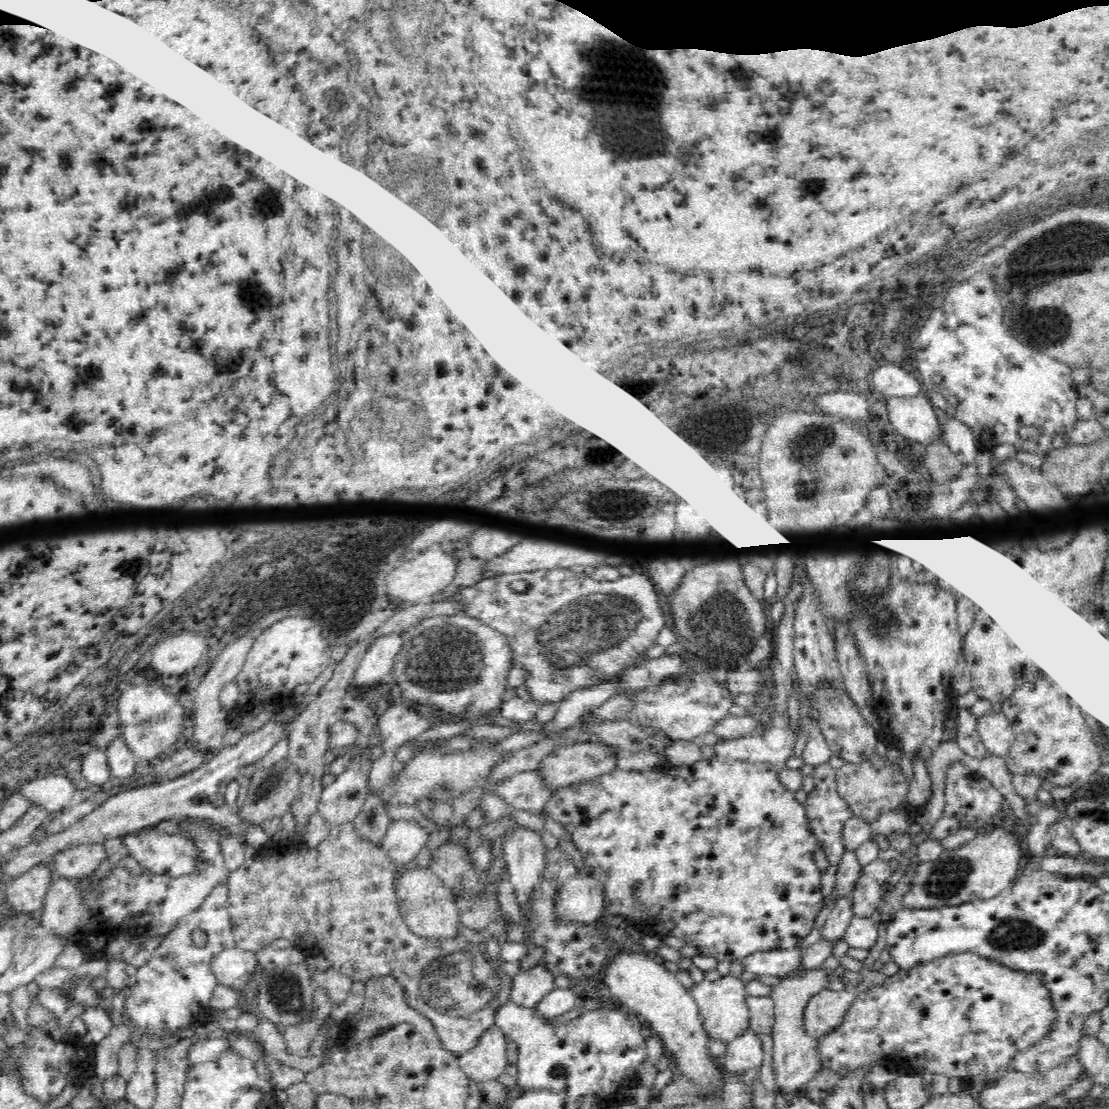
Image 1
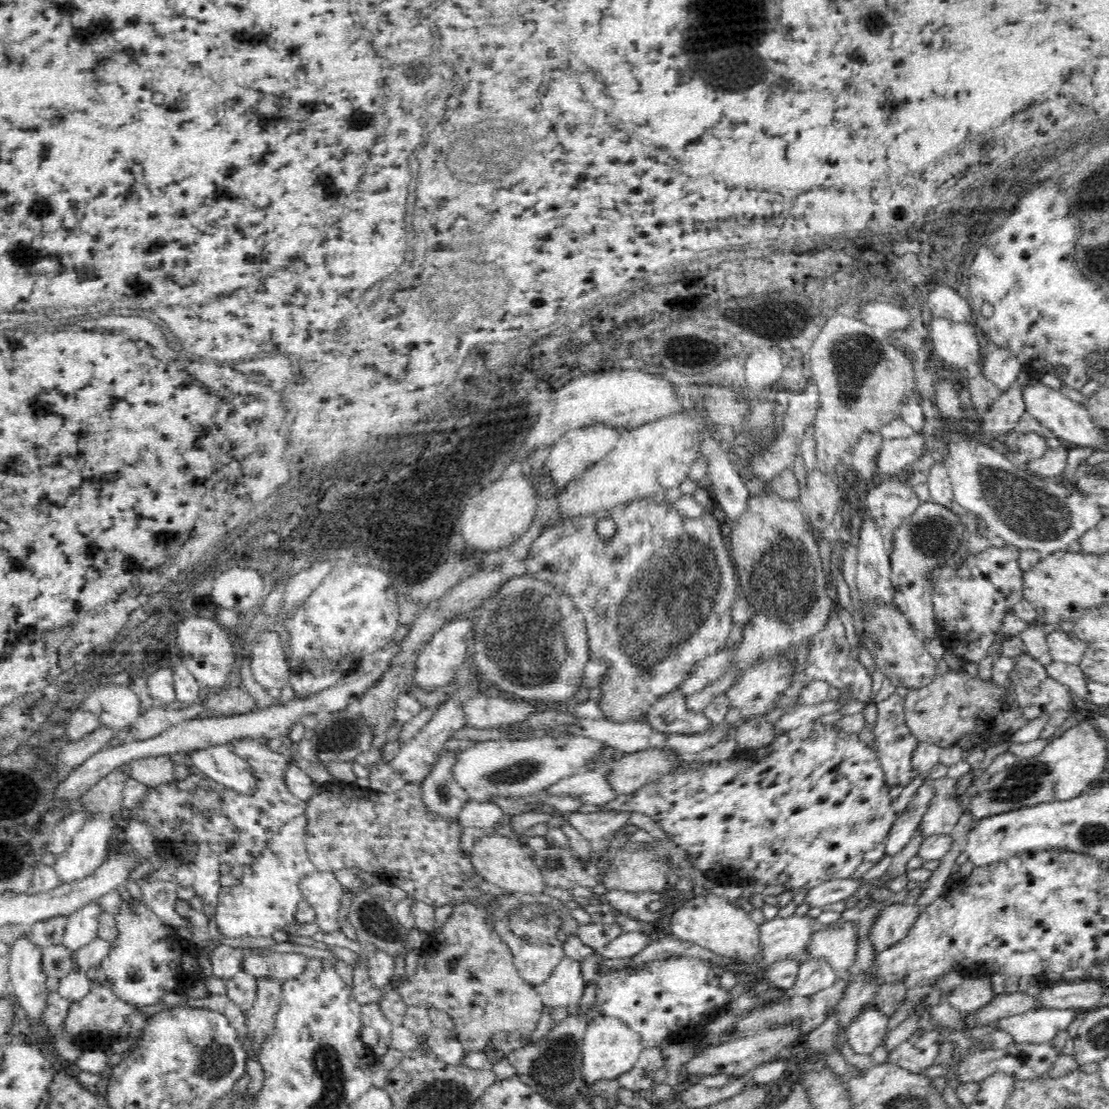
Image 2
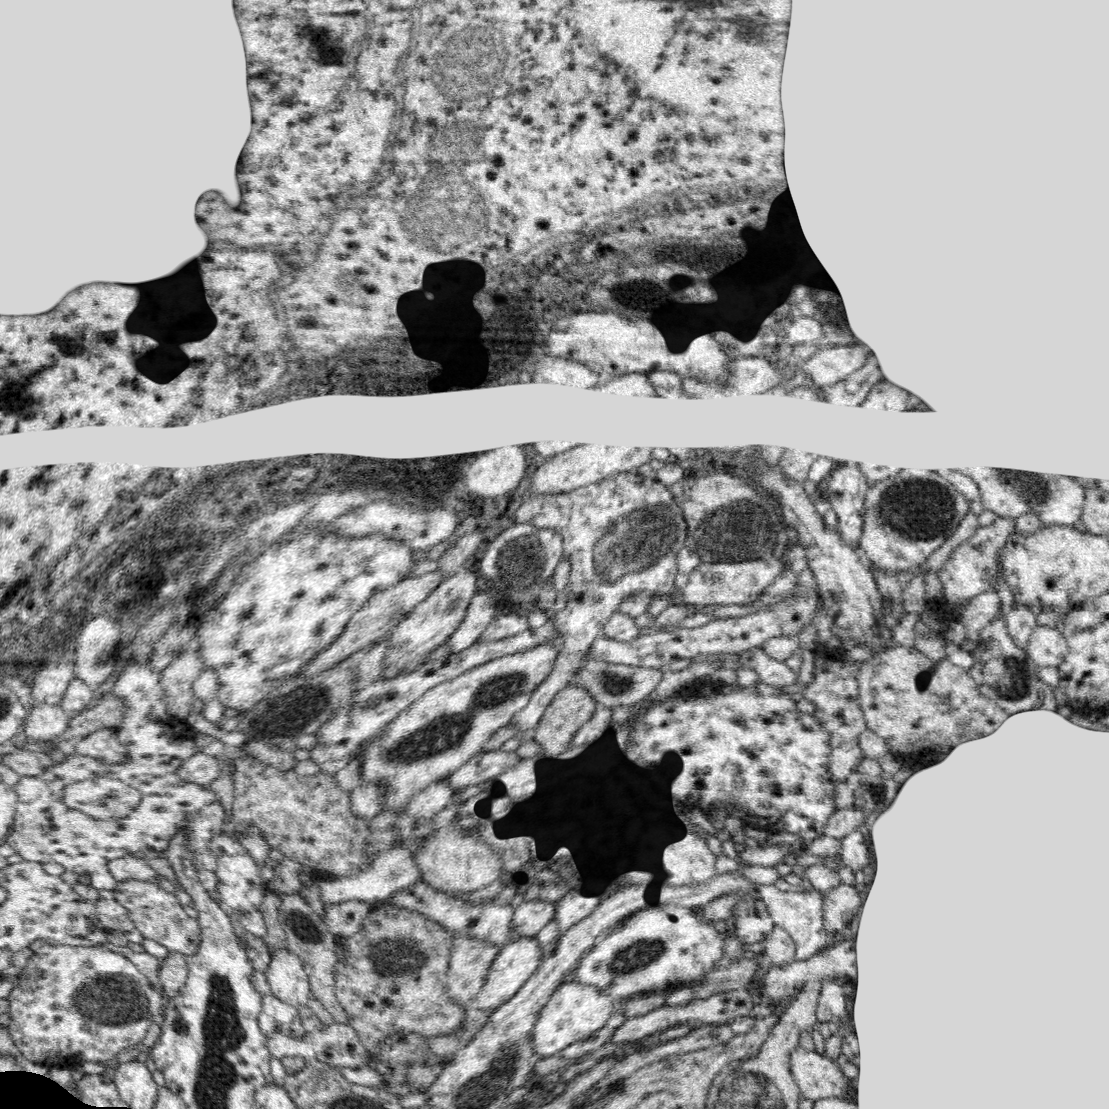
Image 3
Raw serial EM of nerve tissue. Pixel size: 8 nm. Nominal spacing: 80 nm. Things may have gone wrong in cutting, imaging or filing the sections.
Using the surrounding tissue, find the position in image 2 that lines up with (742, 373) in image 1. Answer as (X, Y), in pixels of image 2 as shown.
(806, 273)

